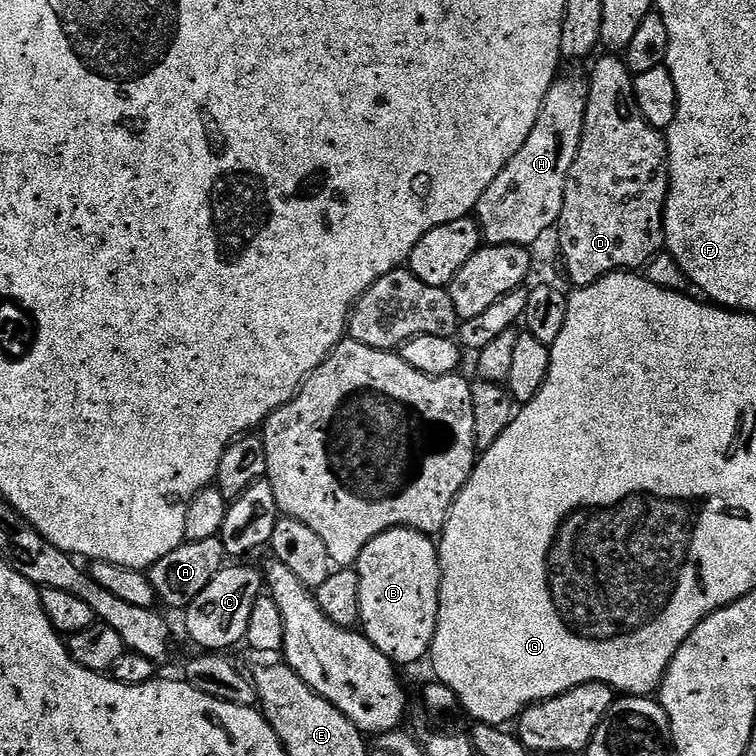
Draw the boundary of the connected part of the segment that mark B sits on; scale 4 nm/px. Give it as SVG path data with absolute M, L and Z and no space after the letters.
M388 528L378 538L374 538L362 550L360 559L354 565L358 578L360 579L360 623L359 627L364 633L364 637L369 640L386 658L390 658L393 664L403 666L403 664L416 664L420 659L427 657L432 651L434 634L436 633L436 623L438 622L438 610L440 609L440 549L437 541L427 532L419 532L413 528Z

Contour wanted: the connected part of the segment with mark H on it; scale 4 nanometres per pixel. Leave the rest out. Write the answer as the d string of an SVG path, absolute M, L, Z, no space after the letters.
M557 75L556 81L550 86L546 94L546 102L542 102L542 110L538 114L538 122L534 122L534 130L530 130L530 138L522 142L522 150L506 162L502 174L490 182L490 186L482 194L476 204L474 213L478 221L483 239L489 245L518 244L532 246L532 243L553 223L559 221L560 211L564 209L564 191L570 170L574 166L574 158L580 149L580 139L586 118L588 105L589 81L580 76Z

